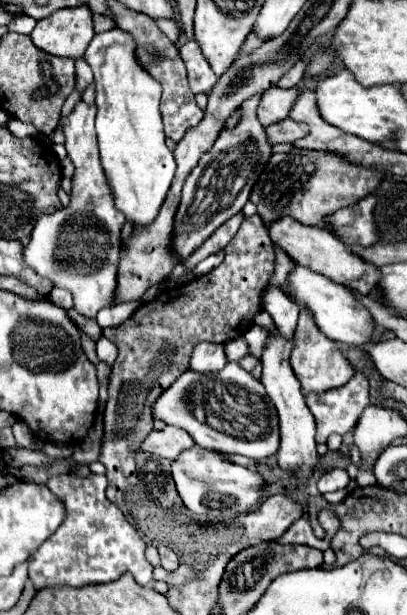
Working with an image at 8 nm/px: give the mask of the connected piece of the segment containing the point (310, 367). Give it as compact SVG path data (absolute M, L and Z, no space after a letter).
M300 310L300 318L298 318L298 326L296 326L296 346L290 354L290 364L292 364L296 378L302 384L304 394L328 392L332 388L344 386L354 376L354 370L352 370L350 362L346 360L346 356L338 350L338 346L330 338L326 338L316 328L312 318L308 318L308 314L304 314L304 310Z

